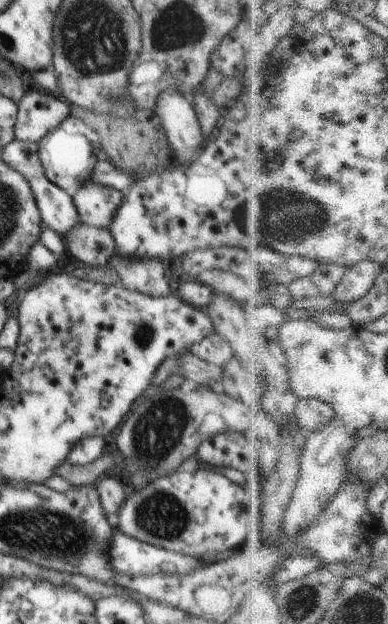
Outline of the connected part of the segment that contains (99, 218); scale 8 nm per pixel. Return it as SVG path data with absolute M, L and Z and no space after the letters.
M87 179L77 191L71 193L71 199L79 213L80 222L108 229L115 211L123 201L123 193Z

